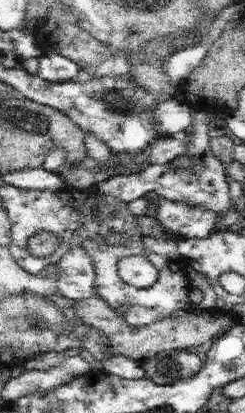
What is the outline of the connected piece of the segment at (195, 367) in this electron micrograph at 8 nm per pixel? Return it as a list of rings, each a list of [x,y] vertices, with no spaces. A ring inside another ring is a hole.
[[[186,350],[160,351],[154,358],[142,362],[146,378],[157,385],[172,385],[175,381],[196,376],[202,370],[198,354]]]

